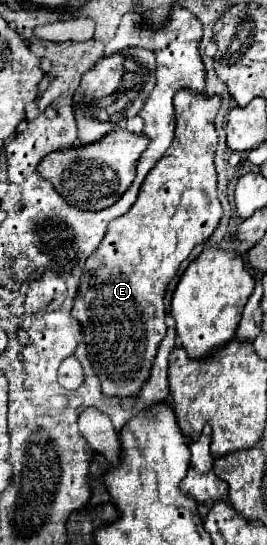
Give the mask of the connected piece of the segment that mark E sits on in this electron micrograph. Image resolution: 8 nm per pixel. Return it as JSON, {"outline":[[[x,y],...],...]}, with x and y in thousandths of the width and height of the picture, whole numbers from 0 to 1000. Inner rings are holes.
{"outline":[[[715,163],[663,167],[655,259],[625,273],[618,288],[543,325],[498,380],[468,394],[408,409],[393,439],[318,483],[266,578],[318,604],[326,655],[356,684],[371,688],[378,714],[393,725],[491,728],[528,714],[528,706],[558,692],[558,677],[581,659],[588,637],[625,607],[618,556],[610,556],[618,530],[633,516],[655,508],[670,486],[715,468],[715,461],[738,450],[768,446],[805,424],[805,417],[820,413],[828,372],[813,365],[813,317],[798,303],[798,284],[813,270],[805,211],[820,196],[828,196],[820,174],[760,174]]]}

